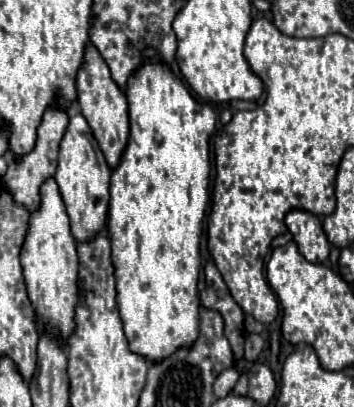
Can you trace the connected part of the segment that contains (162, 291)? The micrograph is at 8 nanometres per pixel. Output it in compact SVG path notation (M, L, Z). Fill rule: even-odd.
M153 50L145 52L147 62L131 76L127 82L127 102L129 102L129 144L125 148L125 154L121 158L121 164L111 174L111 202L109 202L109 220L107 220L107 232L111 240L111 260L115 268L115 290L117 290L117 308L123 322L123 332L127 334L127 342L135 354L143 354L147 362L159 362L159 358L167 358L167 354L173 354L179 350L179 346L187 346L187 342L195 342L195 334L199 334L199 294L197 294L197 278L199 278L199 240L203 230L203 216L209 202L209 136L215 128L215 112L209 104L197 102L191 92L183 86L181 80L175 80L169 66L161 64L157 54Z

